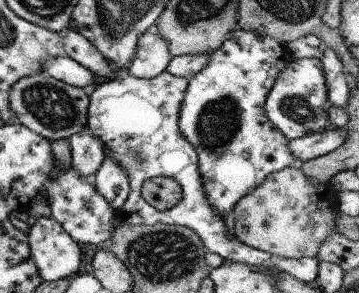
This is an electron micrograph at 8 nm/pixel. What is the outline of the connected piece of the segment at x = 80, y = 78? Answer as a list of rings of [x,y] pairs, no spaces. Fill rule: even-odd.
[[[67,55],[59,56],[54,62],[48,62],[44,66],[44,71],[55,79],[86,90],[93,89],[96,83],[92,71]]]

